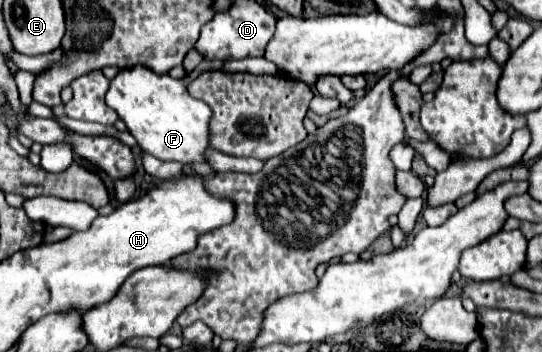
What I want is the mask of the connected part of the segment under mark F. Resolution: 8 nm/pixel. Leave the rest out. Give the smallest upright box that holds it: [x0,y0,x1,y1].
[106,66,212,166]

